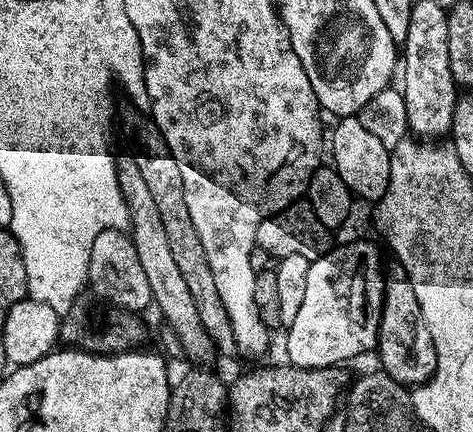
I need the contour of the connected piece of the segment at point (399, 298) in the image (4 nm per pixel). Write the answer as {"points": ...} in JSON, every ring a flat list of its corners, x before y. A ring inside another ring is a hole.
{"points":[[393,266,384,281,384,304,378,325,378,337,374,348,380,354,379,366,391,379,398,379,405,385,427,383,436,373,436,350,422,317,422,305,414,294,414,285,408,279,403,267]]}

